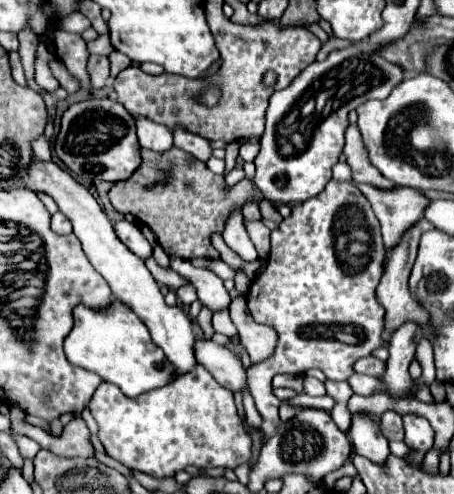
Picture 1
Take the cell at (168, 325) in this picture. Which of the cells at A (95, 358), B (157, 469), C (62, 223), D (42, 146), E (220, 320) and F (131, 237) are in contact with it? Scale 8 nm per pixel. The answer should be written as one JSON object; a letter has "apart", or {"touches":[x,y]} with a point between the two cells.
{"A":{"touches":[149,333]},"B":{"touches":[188,370]},"C":{"touches":[68,219]},"D":{"touches":[43,161]},"E":"apart","F":{"touches":[125,244]}}

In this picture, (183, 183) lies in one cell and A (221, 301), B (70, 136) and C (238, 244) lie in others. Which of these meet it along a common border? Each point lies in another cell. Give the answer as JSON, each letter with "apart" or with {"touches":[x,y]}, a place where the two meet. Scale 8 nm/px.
{"A":{"touches":[180,258]},"B":{"touches":[135,169]},"C":{"touches":[228,218]}}

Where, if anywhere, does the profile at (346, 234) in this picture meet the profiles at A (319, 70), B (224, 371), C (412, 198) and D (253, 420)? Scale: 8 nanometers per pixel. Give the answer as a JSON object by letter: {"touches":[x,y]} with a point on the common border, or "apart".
{"A":{"touches":[312,196]},"B":{"touches":[246,378]},"C":{"touches":[375,216]},"D":{"touches":[254,403]}}

